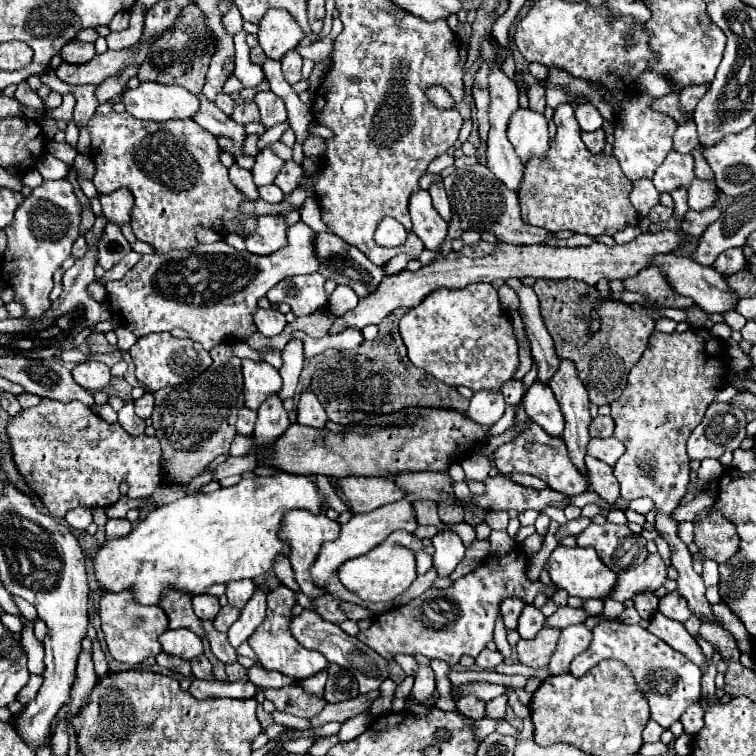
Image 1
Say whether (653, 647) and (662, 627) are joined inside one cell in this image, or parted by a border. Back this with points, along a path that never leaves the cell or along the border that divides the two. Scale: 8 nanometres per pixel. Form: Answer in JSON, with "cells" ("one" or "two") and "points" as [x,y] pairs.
{"cells":"two","points":[[647,630],[663,642],[669,644],[677,652],[684,654],[691,662],[700,667]]}

